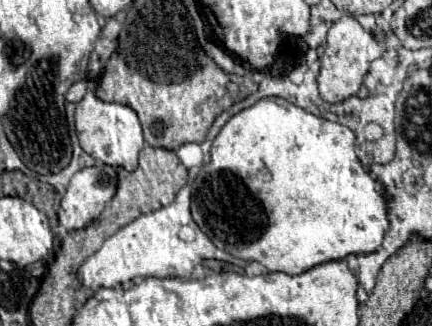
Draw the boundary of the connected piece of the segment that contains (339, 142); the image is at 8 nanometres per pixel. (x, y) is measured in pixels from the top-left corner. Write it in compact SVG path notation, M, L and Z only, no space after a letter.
M265 97L265 99L257 101L255 105L233 115L225 123L225 127L219 131L219 135L215 137L215 141L211 145L211 161L209 161L209 165L201 167L201 171L193 183L191 213L195 217L195 223L203 229L203 233L207 233L207 237L211 237L211 241L215 243L217 249L223 249L223 251L231 253L233 257L239 257L245 261L257 261L257 263L265 265L269 271L283 271L287 275L299 275L315 265L345 259L351 253L363 253L363 255L373 253L375 249L379 249L383 235L389 229L387 193L385 193L383 185L377 179L373 179L369 175L369 171L361 165L361 161L355 153L355 147L357 147L355 133L349 127L321 119L305 109L299 109L297 105L293 105L281 97Z

